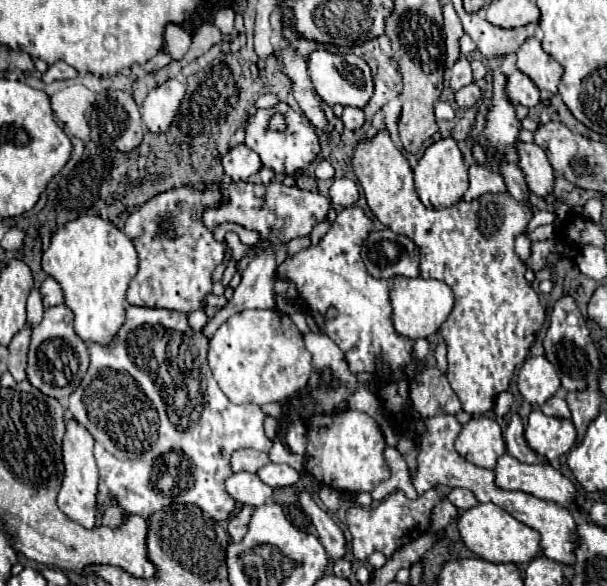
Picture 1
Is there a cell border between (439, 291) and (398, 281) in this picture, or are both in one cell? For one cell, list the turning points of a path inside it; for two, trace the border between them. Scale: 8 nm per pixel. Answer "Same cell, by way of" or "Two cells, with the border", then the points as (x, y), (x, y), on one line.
Same cell, by way of (409, 291)

